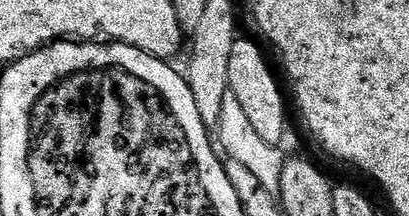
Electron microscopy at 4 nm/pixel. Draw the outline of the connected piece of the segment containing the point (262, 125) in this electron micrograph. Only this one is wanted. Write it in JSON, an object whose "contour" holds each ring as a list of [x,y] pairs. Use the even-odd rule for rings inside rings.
{"contour":[[[236,39],[233,54],[229,54],[229,92],[241,102],[241,110],[245,110],[249,122],[253,122],[253,130],[269,142],[269,146],[283,148],[291,136],[291,128],[287,125],[287,108],[283,105],[283,92],[263,57],[263,52],[251,40]]]}

